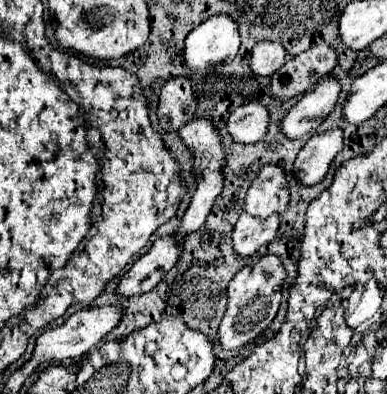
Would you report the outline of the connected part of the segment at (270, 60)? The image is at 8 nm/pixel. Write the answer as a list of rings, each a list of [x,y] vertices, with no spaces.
[[[259,41],[253,51],[251,51],[251,71],[255,75],[265,75],[269,77],[271,73],[275,73],[283,63],[285,63],[285,49],[281,43],[275,41]]]

